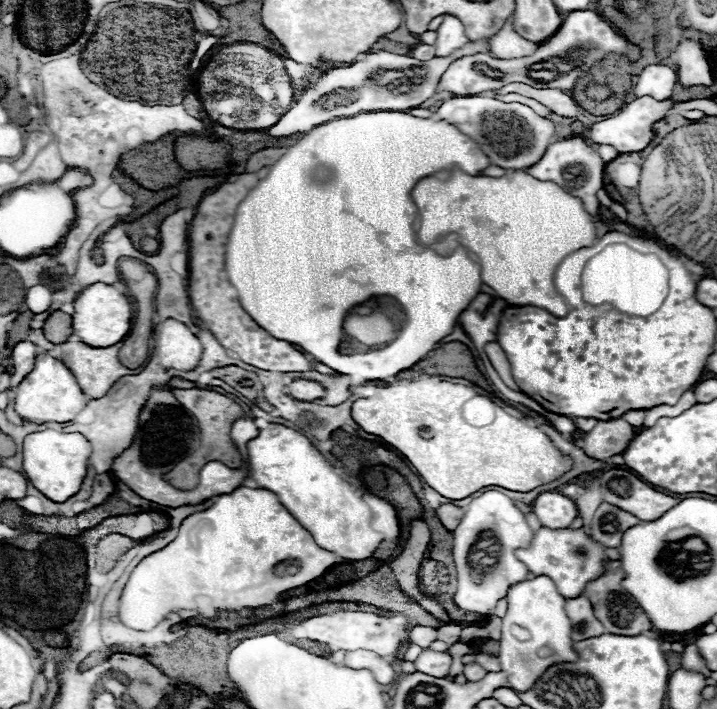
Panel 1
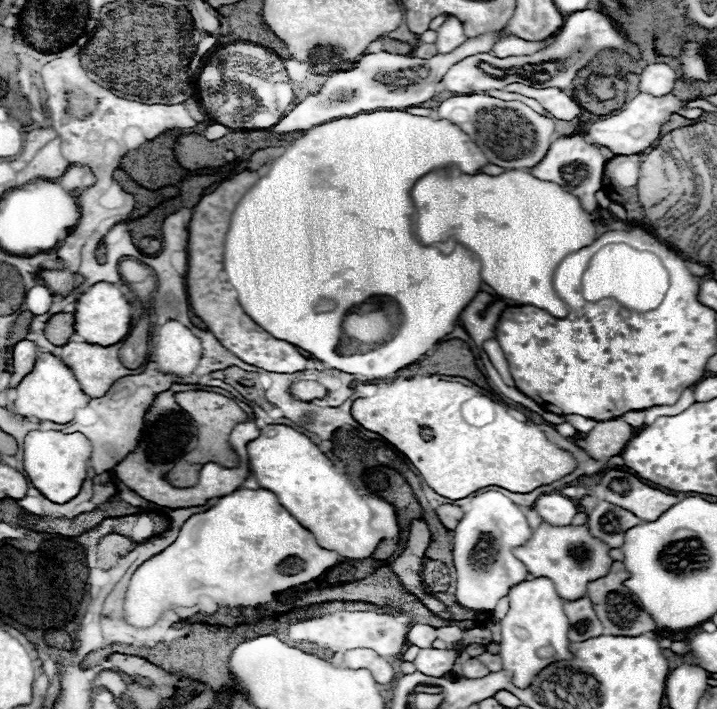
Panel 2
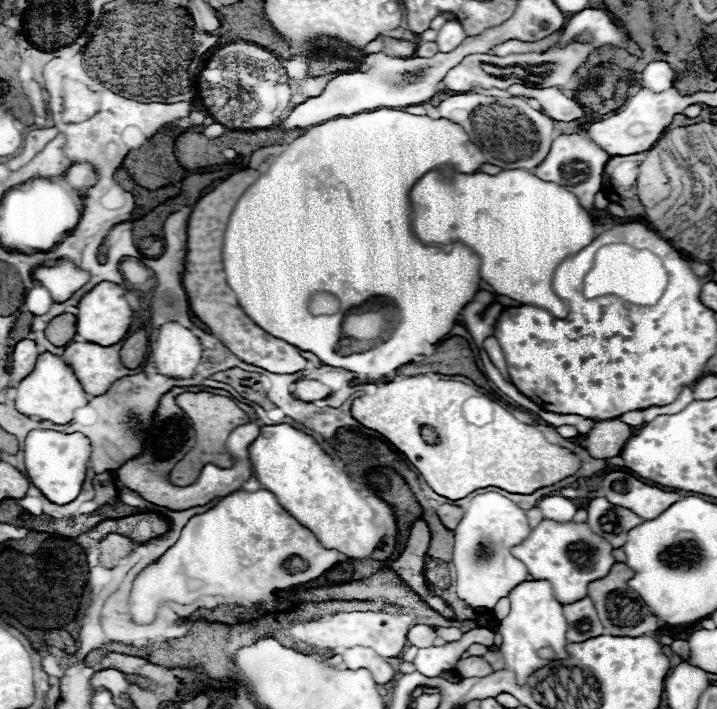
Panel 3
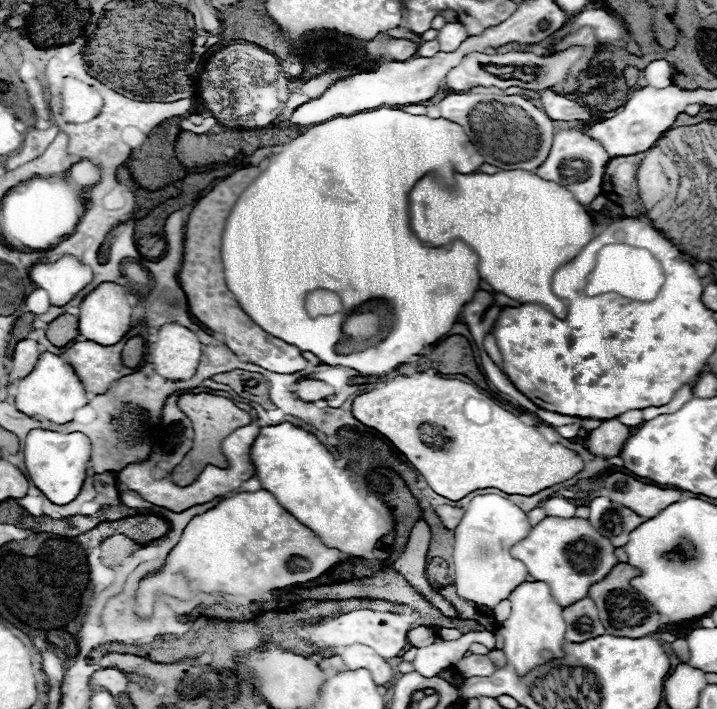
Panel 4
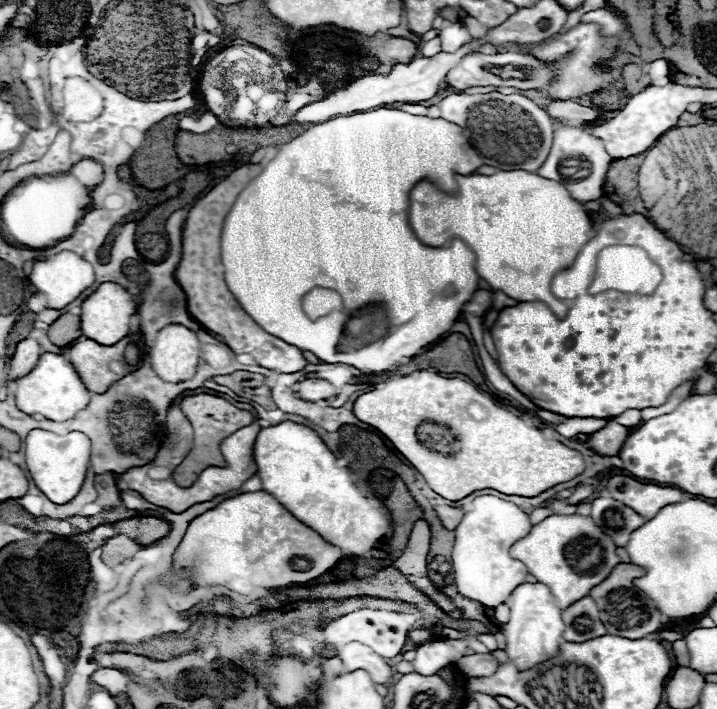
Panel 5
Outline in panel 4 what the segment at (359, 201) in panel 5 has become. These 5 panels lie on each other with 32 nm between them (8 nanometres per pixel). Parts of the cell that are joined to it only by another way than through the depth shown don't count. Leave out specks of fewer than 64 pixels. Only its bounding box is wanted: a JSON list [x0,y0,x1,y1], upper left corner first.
[222,108,482,378]

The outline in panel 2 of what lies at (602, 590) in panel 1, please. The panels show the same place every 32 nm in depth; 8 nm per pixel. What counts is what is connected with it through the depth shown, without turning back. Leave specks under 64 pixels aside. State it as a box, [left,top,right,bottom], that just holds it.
[586,562,656,636]

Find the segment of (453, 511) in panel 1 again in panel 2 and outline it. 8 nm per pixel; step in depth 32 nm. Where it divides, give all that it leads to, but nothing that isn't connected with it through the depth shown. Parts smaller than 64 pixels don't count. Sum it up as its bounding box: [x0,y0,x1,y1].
[436,504,462,530]

